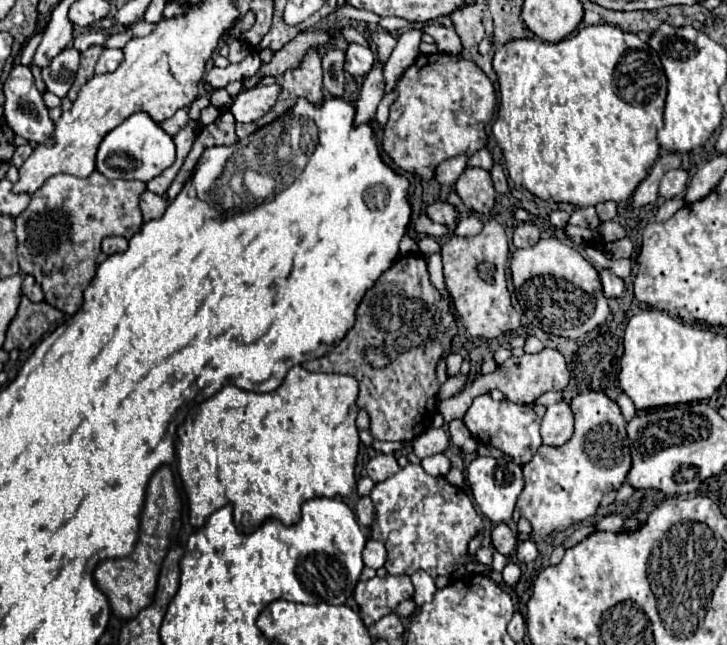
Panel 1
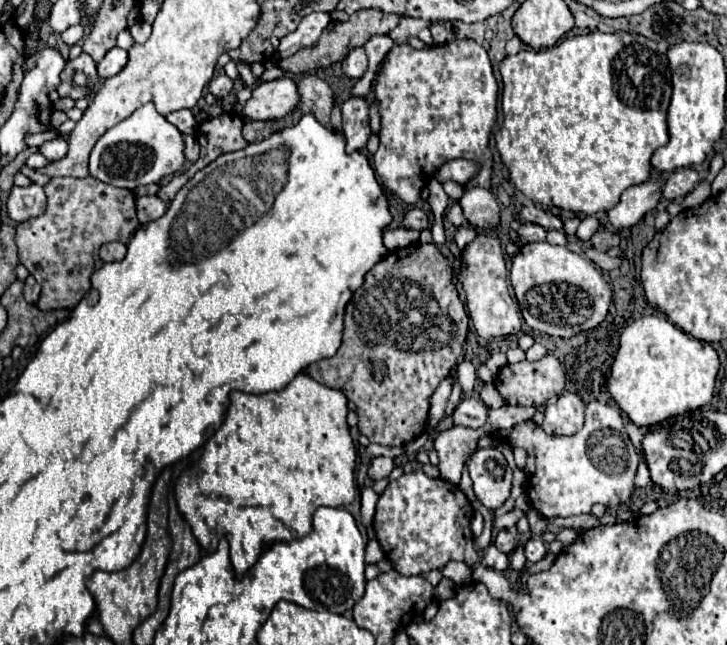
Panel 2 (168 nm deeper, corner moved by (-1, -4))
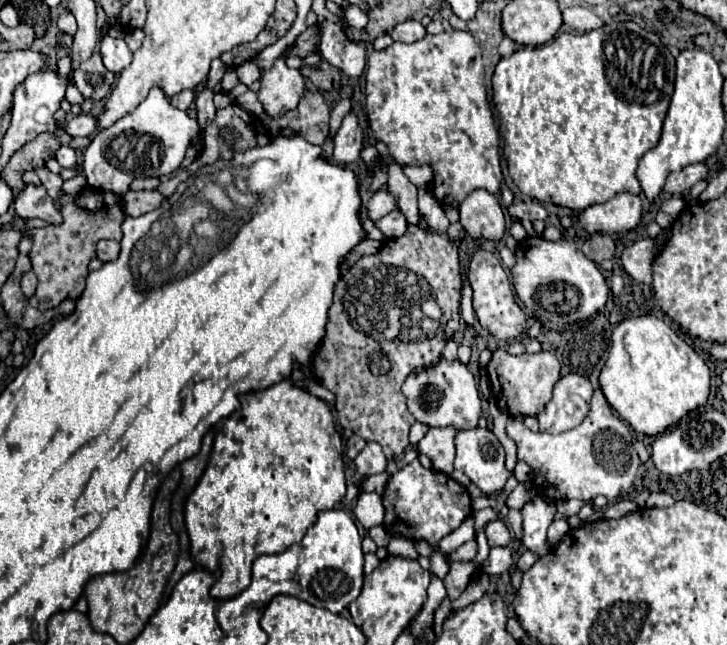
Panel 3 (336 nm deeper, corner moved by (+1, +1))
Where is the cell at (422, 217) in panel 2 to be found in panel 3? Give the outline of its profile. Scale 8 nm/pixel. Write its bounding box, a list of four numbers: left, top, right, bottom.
[375,210,407,238]

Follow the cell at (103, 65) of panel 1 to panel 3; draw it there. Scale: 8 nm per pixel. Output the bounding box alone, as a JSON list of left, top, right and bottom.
[101,36,133,76]

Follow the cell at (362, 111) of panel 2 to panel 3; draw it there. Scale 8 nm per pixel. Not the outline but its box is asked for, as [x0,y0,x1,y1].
[333,114,363,166]

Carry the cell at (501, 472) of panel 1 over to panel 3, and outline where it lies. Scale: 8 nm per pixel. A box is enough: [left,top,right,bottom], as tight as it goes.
[453,428,509,494]

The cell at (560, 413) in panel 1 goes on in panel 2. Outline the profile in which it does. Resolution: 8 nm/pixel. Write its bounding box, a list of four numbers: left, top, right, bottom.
[541,393,583,435]

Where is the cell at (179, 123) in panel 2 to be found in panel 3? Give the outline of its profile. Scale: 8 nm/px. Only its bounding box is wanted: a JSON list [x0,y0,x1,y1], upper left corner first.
[171,90,195,110]

